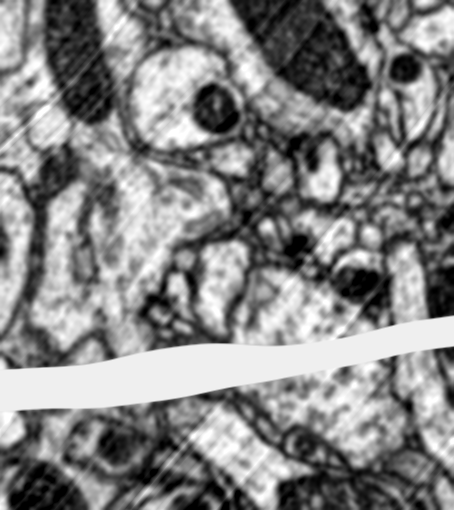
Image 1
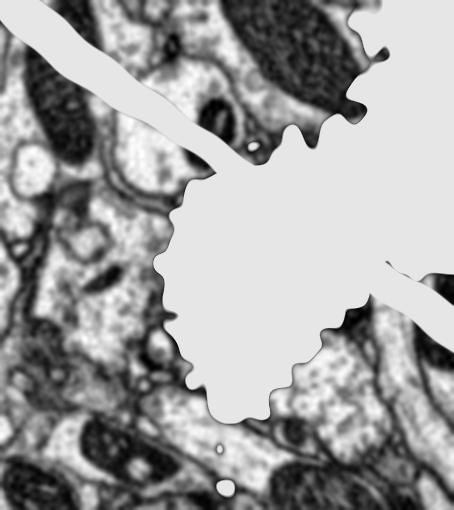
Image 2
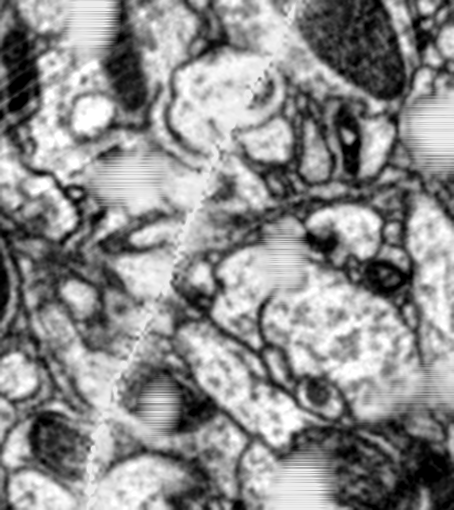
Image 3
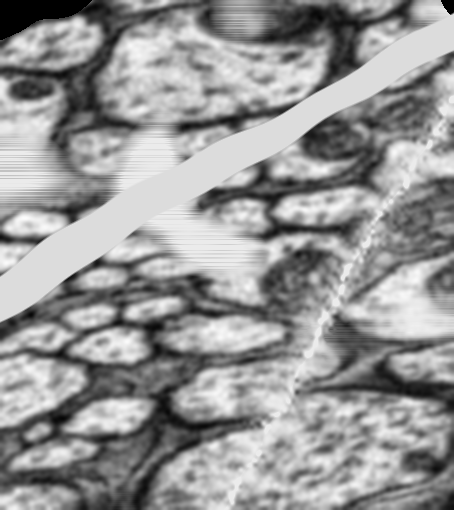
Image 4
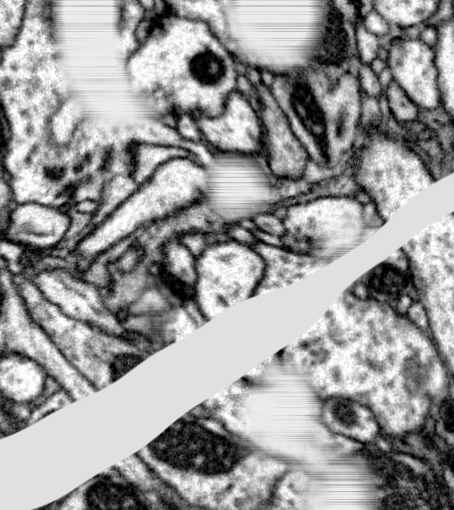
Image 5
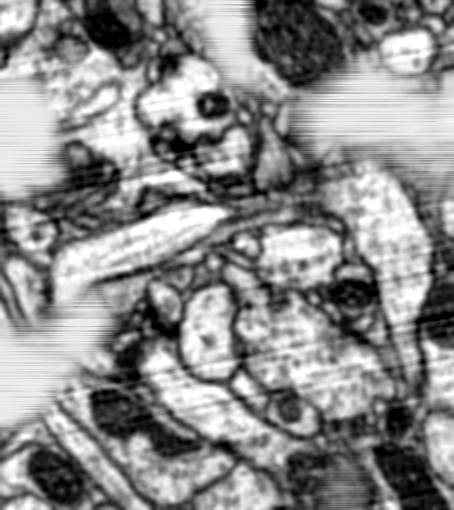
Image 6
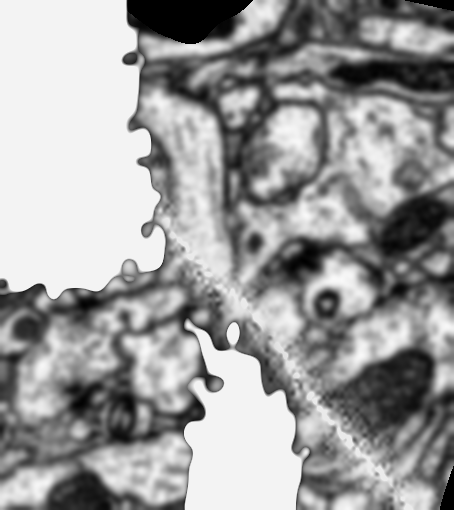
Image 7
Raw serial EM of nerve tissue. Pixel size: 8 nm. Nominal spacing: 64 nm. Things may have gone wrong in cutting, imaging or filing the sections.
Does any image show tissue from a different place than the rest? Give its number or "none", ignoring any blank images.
4

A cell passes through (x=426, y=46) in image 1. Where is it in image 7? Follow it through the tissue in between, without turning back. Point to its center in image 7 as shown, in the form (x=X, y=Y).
(x=346, y=509)

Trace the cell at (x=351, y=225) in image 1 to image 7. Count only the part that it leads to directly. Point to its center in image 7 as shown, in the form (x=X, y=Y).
(x=166, y=363)

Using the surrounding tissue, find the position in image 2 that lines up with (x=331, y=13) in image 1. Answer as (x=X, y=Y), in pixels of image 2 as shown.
(x=331, y=24)

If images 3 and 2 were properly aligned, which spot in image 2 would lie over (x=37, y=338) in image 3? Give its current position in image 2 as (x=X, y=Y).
(x=3, y=392)

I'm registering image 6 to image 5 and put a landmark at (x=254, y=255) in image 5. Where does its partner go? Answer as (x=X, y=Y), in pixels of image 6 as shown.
(x=237, y=288)

